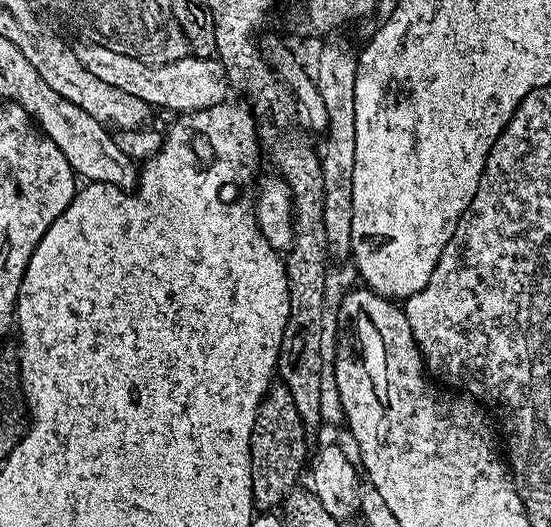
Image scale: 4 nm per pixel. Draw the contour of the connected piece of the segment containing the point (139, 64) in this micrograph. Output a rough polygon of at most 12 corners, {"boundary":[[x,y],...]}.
{"boundary":[[82,43],[80,63],[155,110],[175,114],[227,100],[209,57],[163,65]]}

